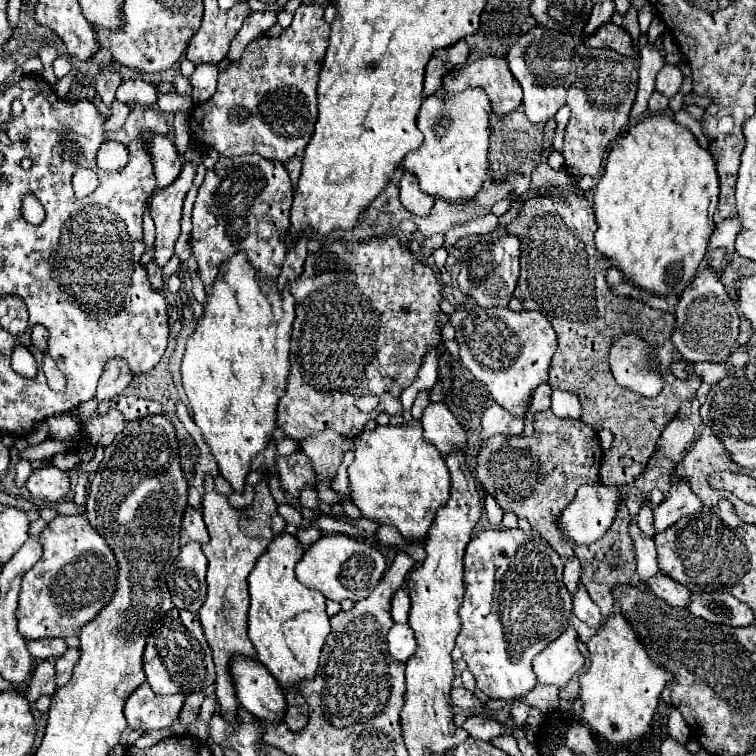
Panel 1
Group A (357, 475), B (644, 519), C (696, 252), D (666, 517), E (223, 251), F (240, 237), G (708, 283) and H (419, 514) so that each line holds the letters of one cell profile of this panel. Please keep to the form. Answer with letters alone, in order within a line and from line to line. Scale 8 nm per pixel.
A H
B
C
D
E F
G

